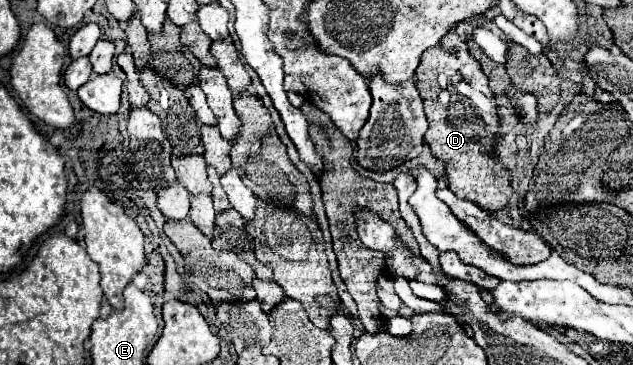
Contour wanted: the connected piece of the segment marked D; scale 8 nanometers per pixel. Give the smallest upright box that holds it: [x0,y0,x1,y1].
[415,29,513,211]

